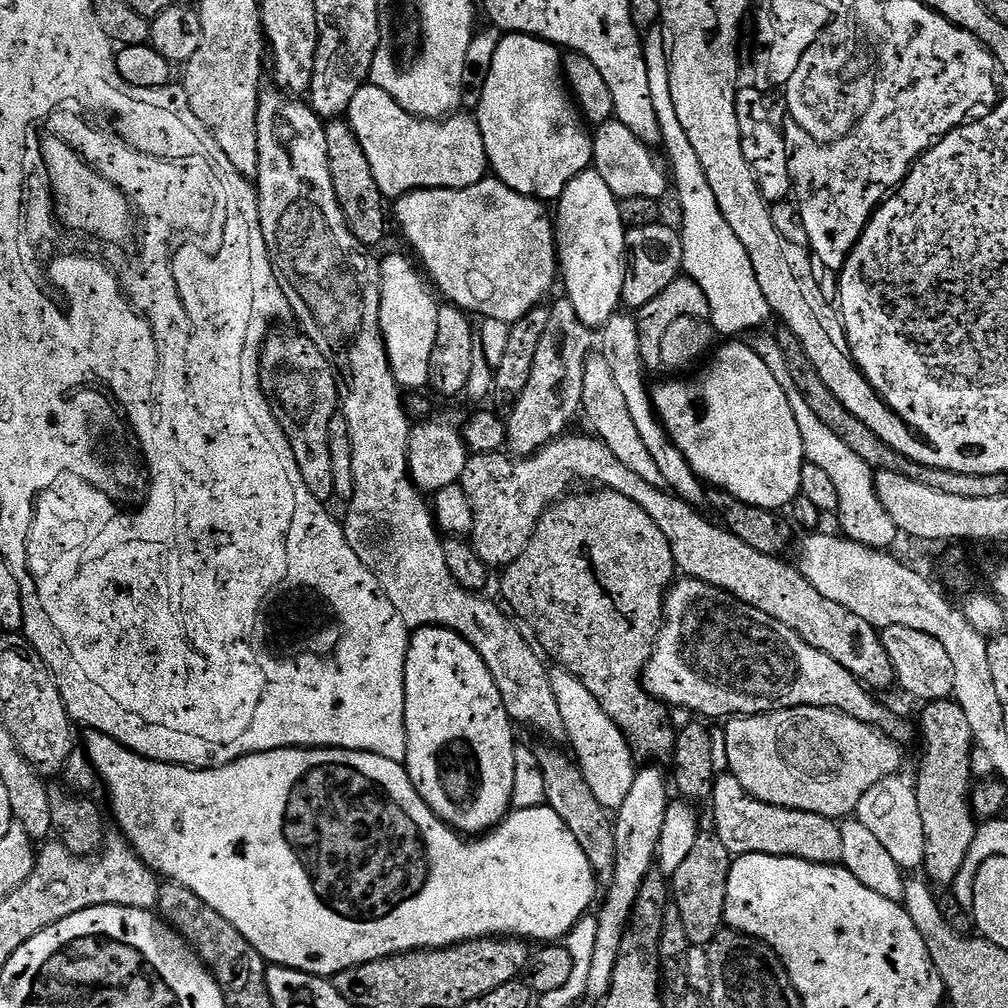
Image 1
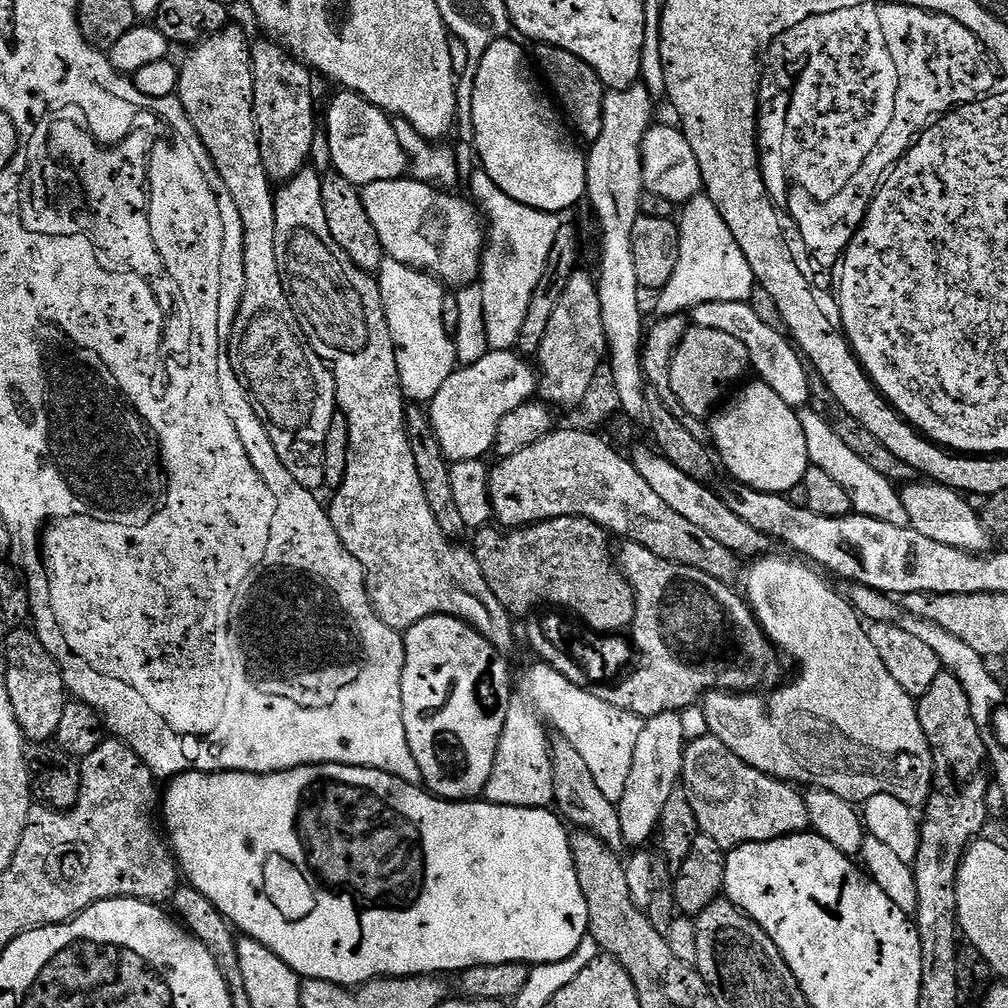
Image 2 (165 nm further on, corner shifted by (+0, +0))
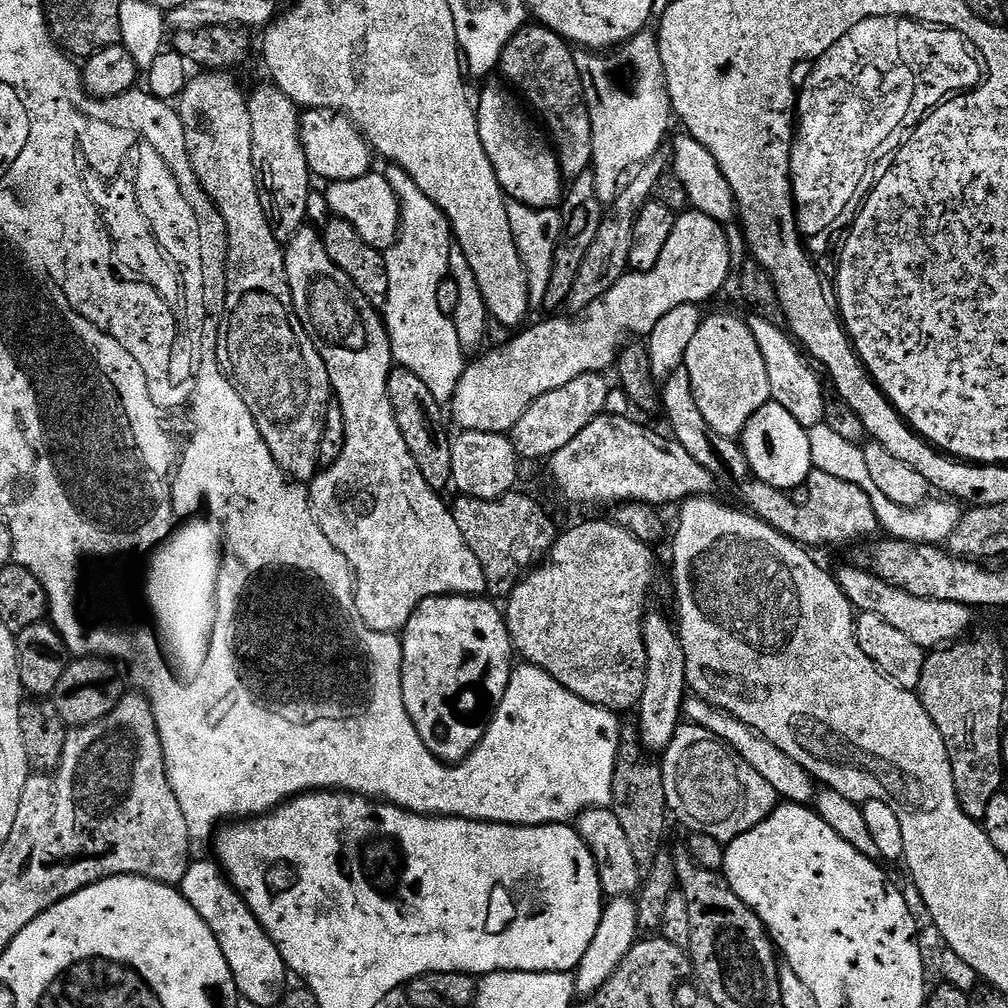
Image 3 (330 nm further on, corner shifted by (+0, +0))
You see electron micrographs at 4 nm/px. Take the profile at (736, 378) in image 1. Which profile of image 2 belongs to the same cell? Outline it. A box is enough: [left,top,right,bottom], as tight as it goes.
[711,378,810,494]

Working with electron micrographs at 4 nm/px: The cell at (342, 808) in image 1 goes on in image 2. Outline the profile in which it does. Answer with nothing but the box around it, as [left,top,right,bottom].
[162,764,589,988]

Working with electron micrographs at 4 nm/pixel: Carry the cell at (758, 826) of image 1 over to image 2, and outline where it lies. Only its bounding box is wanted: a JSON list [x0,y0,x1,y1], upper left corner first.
[682,735,809,850]

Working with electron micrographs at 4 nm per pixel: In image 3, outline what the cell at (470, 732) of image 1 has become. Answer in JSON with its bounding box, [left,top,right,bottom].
[402,596,514,764]

